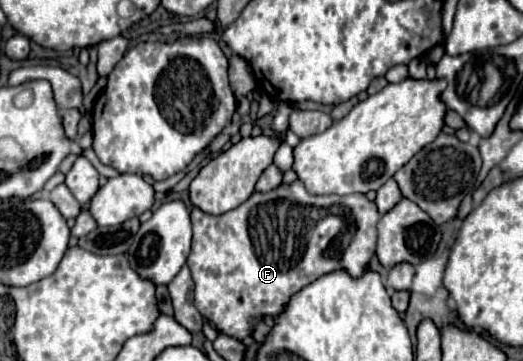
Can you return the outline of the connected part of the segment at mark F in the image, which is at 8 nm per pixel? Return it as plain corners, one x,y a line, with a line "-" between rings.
299,180
291,186
281,184
271,192
253,192
241,206
219,216
205,214
197,206
191,206
193,248
187,266
195,282
195,308
203,318
213,322
219,332
237,340
247,338
251,328
261,322
261,316
281,312
295,292
319,276
345,268
353,278
361,278
375,254
379,218
375,202
367,200
365,194
313,196

